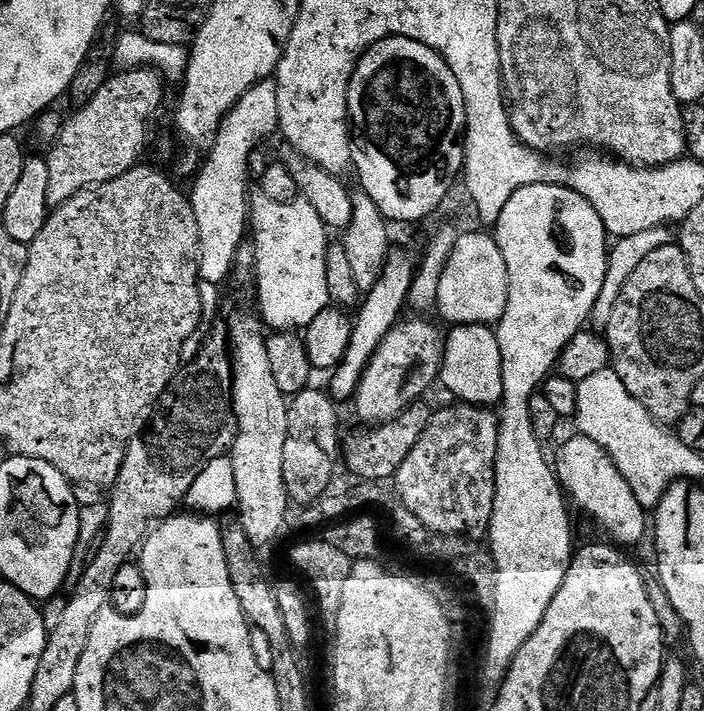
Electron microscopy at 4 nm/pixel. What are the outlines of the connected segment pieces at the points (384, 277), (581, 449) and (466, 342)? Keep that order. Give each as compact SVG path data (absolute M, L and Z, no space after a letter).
M389 251L388 260L384 263L384 269L378 282L374 282L374 286L363 297L362 303L355 313L348 352L345 354L344 360L331 373L332 381L326 386L332 400L336 402L351 401L355 397L356 387L360 384L373 354L386 338L392 325L401 319L400 307L402 309L405 307L413 275L414 260L411 260L404 252Z
M579 434L573 435L573 440L568 440L560 448L556 460L554 456L554 471L556 479L560 482L560 487L575 502L588 512L608 533L612 534L611 539L615 543L636 544L644 536L646 530L646 510L638 502L638 498L634 495L634 490L630 490L630 484L626 482L626 478L622 478L622 474L616 466L614 466L611 458L596 442Z
M457 324L449 332L452 333L447 333L444 342L444 365L440 368L439 383L465 404L499 405L504 398L502 350L495 331L487 324Z

